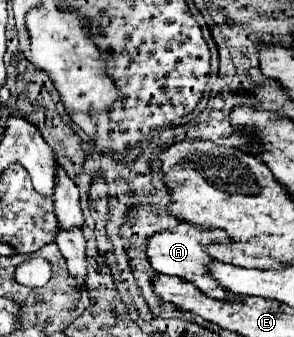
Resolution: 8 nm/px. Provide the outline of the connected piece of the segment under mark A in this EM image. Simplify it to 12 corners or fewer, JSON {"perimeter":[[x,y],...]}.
{"perimeter":[[180,223],[148,237],[158,273],[194,283],[206,297],[232,297],[206,271],[204,247],[226,243],[222,229]]}

